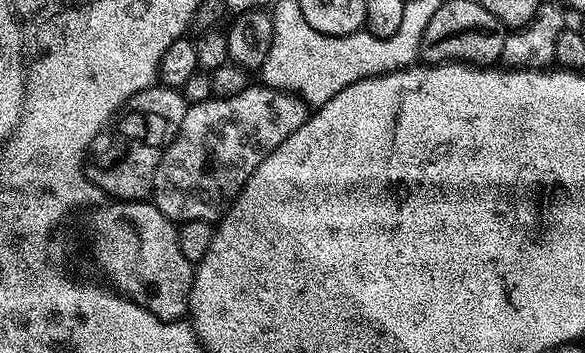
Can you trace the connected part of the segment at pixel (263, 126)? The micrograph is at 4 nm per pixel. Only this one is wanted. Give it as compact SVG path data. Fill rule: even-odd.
M252 86L241 94L215 96L190 105L181 130L157 166L151 187L155 207L176 222L218 221L241 194L253 170L304 124L308 115L309 105L298 94L266 86Z

